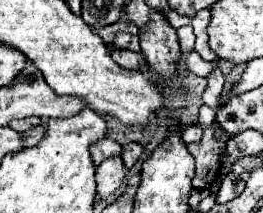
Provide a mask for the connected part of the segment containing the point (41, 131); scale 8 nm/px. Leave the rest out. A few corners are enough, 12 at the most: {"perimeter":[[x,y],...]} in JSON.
{"perimeter":[[37,125],[21,133],[23,147],[33,147],[45,135],[45,127]]}

